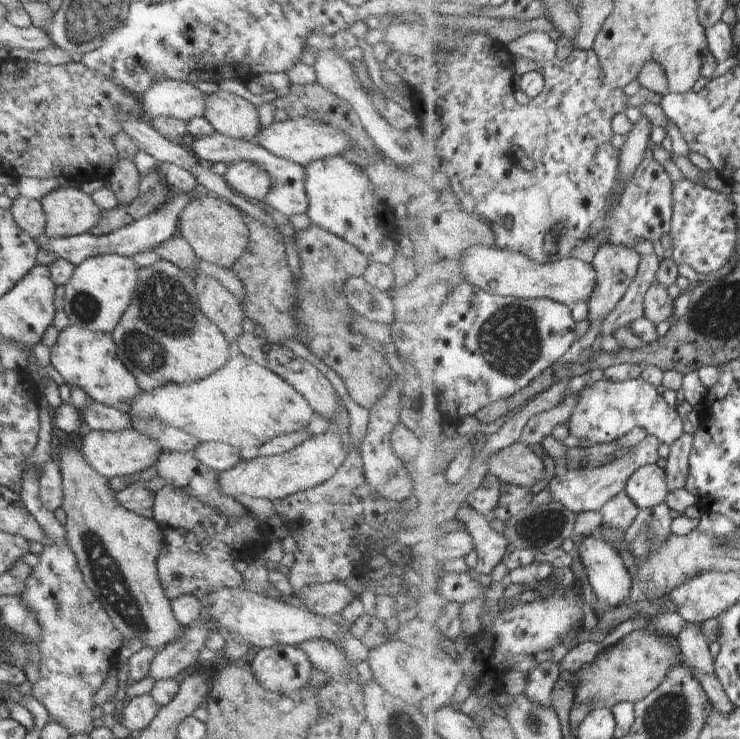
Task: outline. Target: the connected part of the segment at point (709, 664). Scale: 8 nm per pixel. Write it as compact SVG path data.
M691 623L678 635L687 664L694 670L709 675L717 674L716 661L710 652L709 639L696 623Z

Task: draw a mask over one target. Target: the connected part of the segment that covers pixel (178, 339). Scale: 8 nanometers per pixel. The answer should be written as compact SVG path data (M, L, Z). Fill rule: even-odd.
M162 259L151 267L137 268L138 282L126 312L111 332L118 358L137 380L142 391L151 393L164 384L202 380L228 362L230 344L222 331L200 310L195 281L181 268Z

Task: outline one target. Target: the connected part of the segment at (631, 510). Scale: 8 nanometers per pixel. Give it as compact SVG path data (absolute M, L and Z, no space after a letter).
M622 491L618 496L615 496L601 510L604 524L626 532L640 513L641 508L632 500L627 491Z

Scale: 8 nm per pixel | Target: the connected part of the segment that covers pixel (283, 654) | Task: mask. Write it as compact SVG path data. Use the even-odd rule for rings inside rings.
M276 645L253 650L247 662L262 688L271 693L292 693L311 680L310 659L300 647Z

